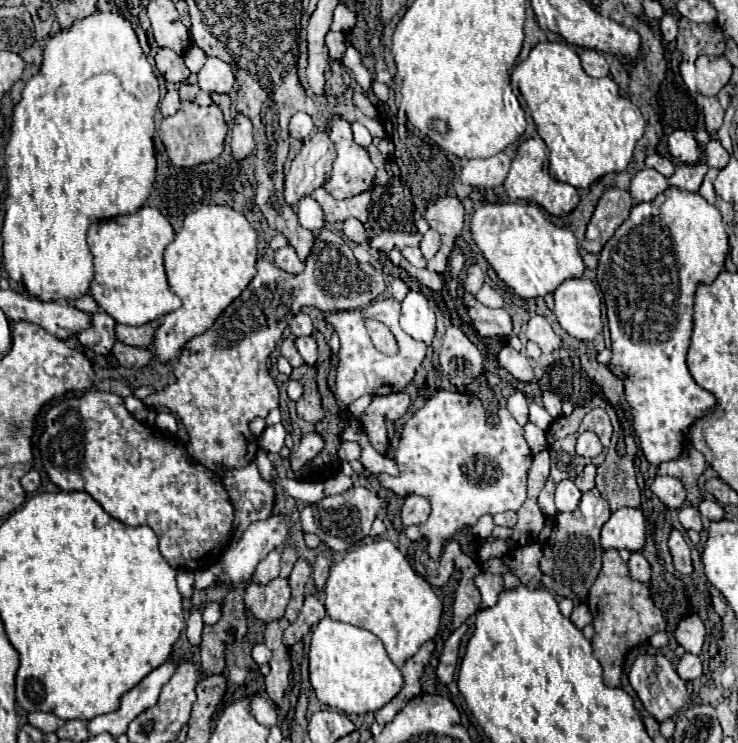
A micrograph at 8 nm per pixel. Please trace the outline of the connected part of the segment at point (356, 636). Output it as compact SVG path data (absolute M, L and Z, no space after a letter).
M328 616L322 618L312 632L308 662L310 684L320 704L346 714L376 712L388 704L404 686L398 666L390 662L378 636L364 628L336 622Z

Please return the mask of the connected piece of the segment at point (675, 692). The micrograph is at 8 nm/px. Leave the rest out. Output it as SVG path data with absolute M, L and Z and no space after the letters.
M642 654L634 660L632 670L630 670L630 684L634 688L634 692L638 694L638 698L642 700L644 708L662 724L668 718L674 718L674 714L678 714L682 710L682 706L688 700L686 694L686 682L676 674L676 670L672 668L672 664L664 658L664 656L650 656L650 654Z

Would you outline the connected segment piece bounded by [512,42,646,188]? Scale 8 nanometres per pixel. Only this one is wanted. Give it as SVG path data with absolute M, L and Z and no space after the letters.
M566 42L536 44L528 58L512 70L512 84L524 96L538 134L548 146L552 178L586 188L610 172L626 170L646 122L638 108L620 96L612 78L588 76Z

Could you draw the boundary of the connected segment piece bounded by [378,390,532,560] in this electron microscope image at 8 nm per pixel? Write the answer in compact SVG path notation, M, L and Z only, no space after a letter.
M438 390L424 408L412 414L412 418L404 424L400 444L396 450L396 464L400 468L400 476L392 478L388 474L380 474L380 482L384 488L396 492L398 496L418 494L430 500L432 514L420 526L408 526L404 530L408 540L428 540L428 554L438 560L442 554L442 544L454 536L456 530L470 524L474 526L482 514L498 514L506 510L518 510L524 504L524 476L531 467L531 451L524 440L522 426L512 418L506 408L498 408L498 422L490 424L486 420L482 402L476 396Z

